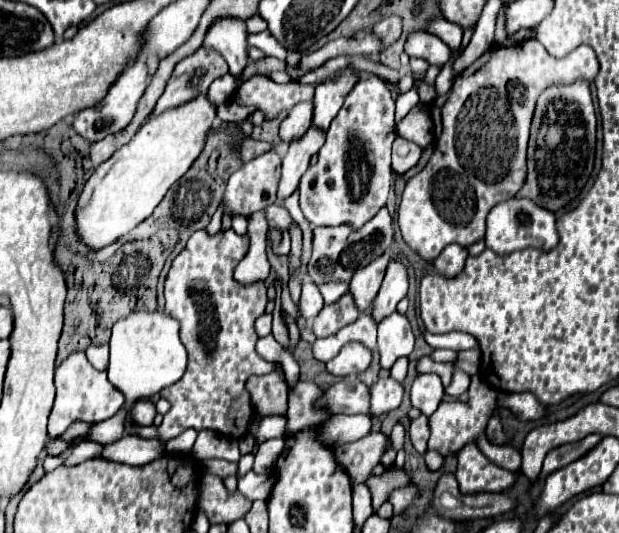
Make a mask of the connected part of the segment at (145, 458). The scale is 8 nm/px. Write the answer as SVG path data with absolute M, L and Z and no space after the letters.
M124 436L114 444L104 446L102 458L126 466L146 466L164 454L164 446L156 440L146 440L138 436Z

